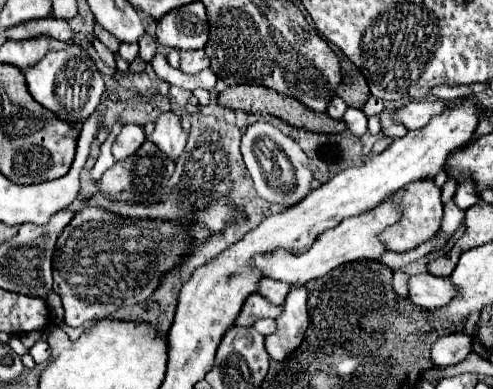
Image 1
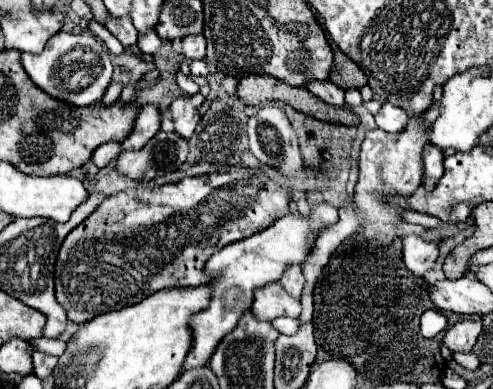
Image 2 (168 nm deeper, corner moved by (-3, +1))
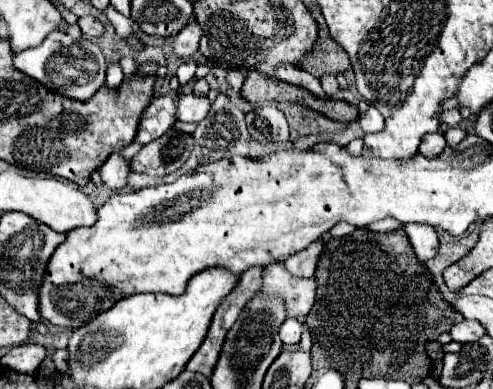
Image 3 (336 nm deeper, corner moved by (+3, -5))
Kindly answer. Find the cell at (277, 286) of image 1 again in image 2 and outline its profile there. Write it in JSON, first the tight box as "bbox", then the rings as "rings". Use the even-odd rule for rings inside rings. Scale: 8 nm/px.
{"bbox":[280,265,304,297],"rings":[[[288,265],[288,269],[284,269],[284,277],[280,279],[280,283],[284,285],[284,289],[288,289],[290,295],[300,297],[302,289],[304,289],[304,273],[302,273],[302,265]]]}

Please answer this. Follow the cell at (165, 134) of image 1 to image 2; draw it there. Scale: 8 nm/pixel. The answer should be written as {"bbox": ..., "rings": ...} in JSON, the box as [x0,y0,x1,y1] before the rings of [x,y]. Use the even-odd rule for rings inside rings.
{"bbox":[170,93,204,139],"rings":[[[200,93],[190,95],[190,97],[176,97],[170,105],[172,109],[172,119],[176,125],[176,133],[184,139],[190,139],[198,121],[200,121],[200,105],[204,97]]]}

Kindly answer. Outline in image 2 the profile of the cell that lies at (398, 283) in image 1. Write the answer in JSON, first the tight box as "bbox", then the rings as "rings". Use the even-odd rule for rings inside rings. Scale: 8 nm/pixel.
{"bbox":[404,235,438,277],"rings":[[[422,235],[404,237],[404,263],[416,275],[422,277],[438,259],[438,243],[424,239]]]}

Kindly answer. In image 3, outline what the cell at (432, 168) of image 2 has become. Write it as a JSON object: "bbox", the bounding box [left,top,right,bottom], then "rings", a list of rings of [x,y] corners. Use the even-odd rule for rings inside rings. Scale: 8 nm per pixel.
{"bbox":[420,133,446,159],"rings":[[[430,133],[430,135],[424,135],[424,139],[420,143],[420,153],[428,159],[436,159],[438,155],[442,155],[444,147],[446,147],[444,135],[442,133]]]}

